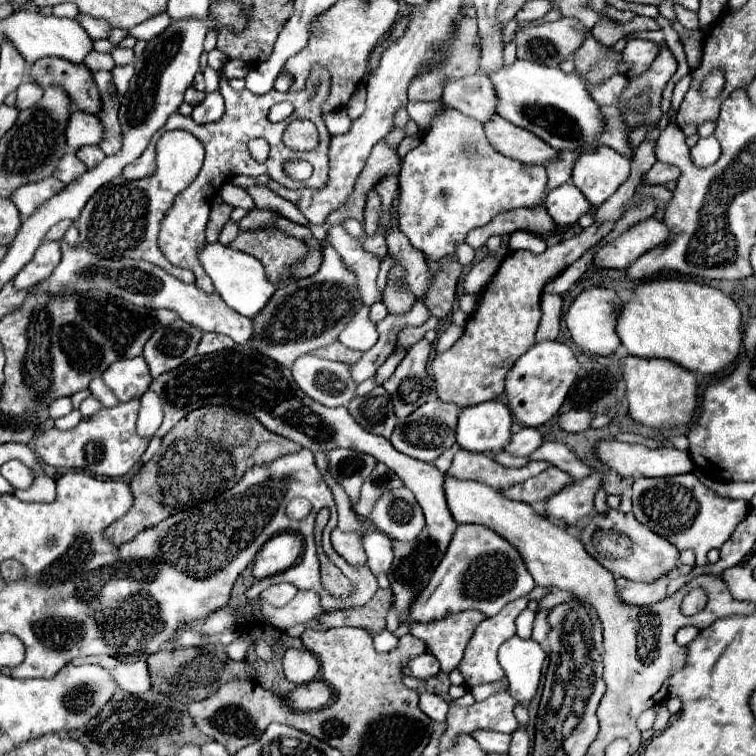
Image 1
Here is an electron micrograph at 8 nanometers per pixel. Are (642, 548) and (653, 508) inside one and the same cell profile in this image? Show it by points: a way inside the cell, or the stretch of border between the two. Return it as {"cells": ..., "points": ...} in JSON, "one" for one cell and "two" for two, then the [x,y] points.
{"cells":"two","points":[[632,512],[637,521],[647,525],[657,535],[670,541],[680,552]]}

